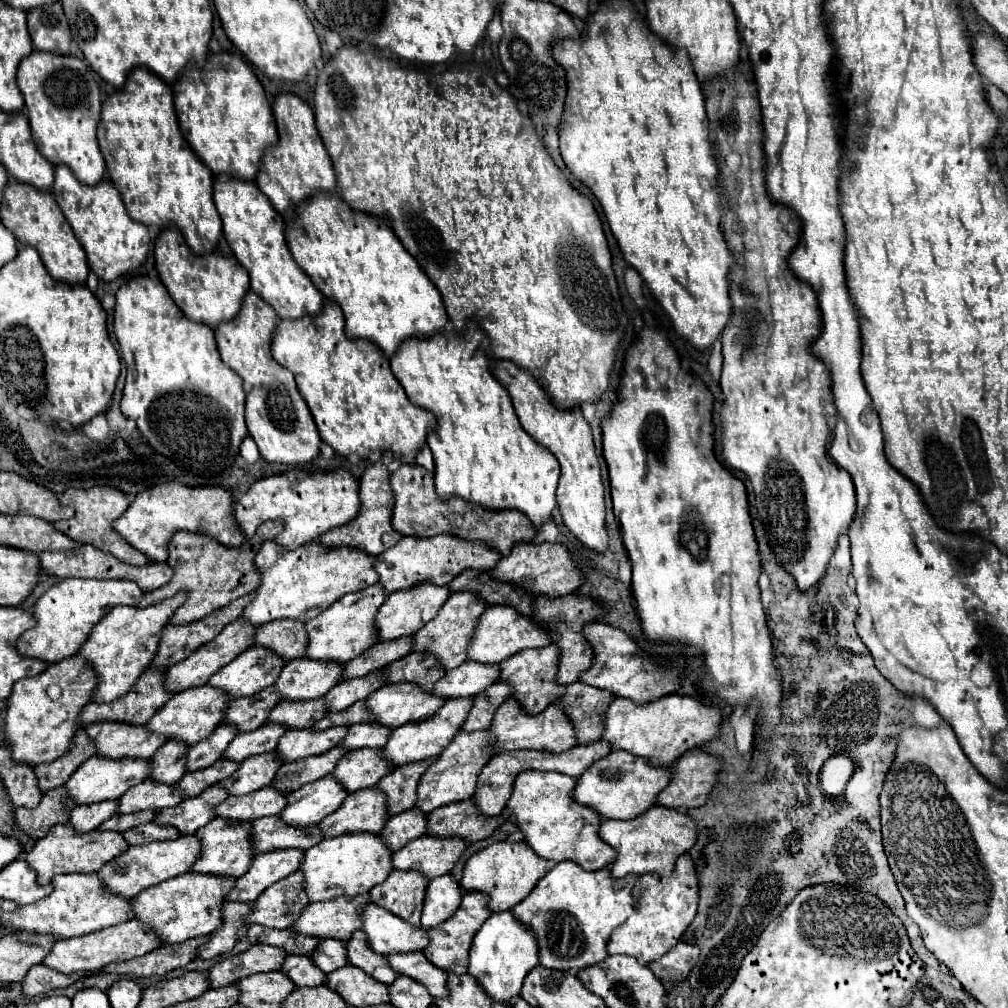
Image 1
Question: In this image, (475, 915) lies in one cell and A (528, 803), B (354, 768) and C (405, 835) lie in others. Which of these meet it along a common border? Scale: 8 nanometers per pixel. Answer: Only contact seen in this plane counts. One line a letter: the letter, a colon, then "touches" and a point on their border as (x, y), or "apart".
A: apart
B: apart
C: apart

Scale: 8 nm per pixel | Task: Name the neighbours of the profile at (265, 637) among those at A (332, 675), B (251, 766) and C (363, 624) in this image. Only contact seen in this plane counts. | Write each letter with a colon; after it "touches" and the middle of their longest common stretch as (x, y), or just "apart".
A: touches (295, 658)
B: apart
C: touches (307, 639)

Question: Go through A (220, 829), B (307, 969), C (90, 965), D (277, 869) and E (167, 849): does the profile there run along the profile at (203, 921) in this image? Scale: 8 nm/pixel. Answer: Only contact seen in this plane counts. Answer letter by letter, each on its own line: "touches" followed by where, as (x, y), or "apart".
A: touches (214, 874)
B: apart
C: touches (151, 927)
D: touches (230, 889)
E: touches (159, 883)

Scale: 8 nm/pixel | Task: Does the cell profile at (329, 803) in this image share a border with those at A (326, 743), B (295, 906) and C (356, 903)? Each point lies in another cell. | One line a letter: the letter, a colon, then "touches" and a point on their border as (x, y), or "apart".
A: apart
B: apart
C: apart

